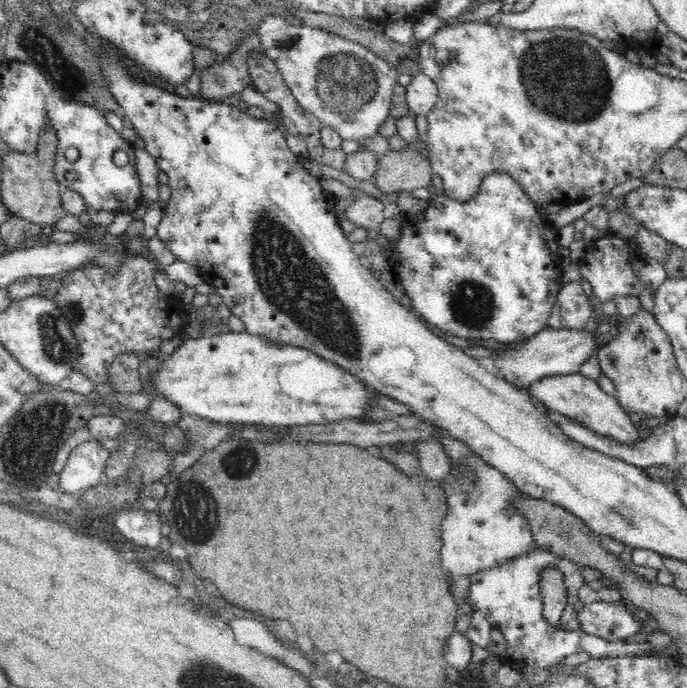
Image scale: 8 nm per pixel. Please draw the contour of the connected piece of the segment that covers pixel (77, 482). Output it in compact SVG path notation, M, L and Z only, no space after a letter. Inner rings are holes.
M88 440L73 448L67 464L59 473L62 493L75 496L98 487L108 460L110 453L100 441Z

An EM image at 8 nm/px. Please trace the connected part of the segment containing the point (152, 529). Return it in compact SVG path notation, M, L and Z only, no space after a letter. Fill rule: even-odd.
M120 510L115 525L120 534L135 542L138 546L147 547L148 552L159 549L163 534L161 534L158 510Z

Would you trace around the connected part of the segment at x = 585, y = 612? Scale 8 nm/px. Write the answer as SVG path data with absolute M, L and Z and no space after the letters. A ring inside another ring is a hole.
M621 601L592 602L577 613L580 630L610 642L624 641L642 630L640 616L632 614Z

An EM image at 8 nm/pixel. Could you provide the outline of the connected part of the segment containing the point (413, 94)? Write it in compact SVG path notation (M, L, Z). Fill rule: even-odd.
M423 72L412 76L410 84L406 86L406 100L409 109L417 116L427 117L433 112L439 95L434 81Z

